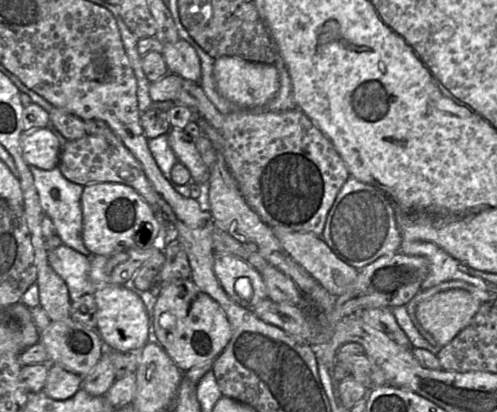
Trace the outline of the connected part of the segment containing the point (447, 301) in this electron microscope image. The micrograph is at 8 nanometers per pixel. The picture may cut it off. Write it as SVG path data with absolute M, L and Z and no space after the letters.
M449 289L422 301L416 308L416 317L422 327L436 340L438 347L451 342L475 316L481 302L464 289Z

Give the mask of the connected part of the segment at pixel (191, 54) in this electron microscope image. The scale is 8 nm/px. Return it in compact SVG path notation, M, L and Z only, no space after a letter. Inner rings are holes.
M185 40L162 44L161 54L166 62L168 73L174 73L192 81L199 81L201 86L201 62L196 50Z

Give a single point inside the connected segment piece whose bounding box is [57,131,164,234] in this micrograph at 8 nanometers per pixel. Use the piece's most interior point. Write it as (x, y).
(96, 158)

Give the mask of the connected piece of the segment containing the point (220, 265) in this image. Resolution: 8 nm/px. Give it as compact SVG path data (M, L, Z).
M226 253L214 254L213 270L226 294L237 304L252 309L267 298L261 274L244 260Z

